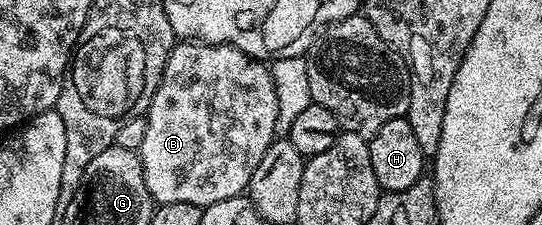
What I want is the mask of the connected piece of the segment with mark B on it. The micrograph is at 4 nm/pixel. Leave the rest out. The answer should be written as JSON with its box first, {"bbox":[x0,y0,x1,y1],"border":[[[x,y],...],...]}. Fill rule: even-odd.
{"bbox":[138,39,278,205],"border":[[[191,39],[177,43],[170,51],[170,59],[164,68],[162,79],[158,83],[158,91],[152,97],[152,102],[146,114],[146,139],[142,139],[142,147],[138,151],[140,161],[144,165],[144,178],[157,205],[166,203],[194,203],[195,205],[213,205],[222,203],[222,199],[239,197],[247,190],[250,179],[254,175],[254,167],[262,163],[262,155],[277,140],[276,120],[278,119],[278,95],[274,87],[271,68],[265,62],[238,51],[233,45],[206,45]]]}

